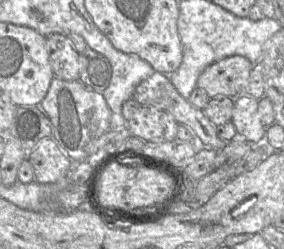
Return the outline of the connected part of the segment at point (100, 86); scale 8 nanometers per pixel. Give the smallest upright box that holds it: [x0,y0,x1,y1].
[79,47,112,93]

